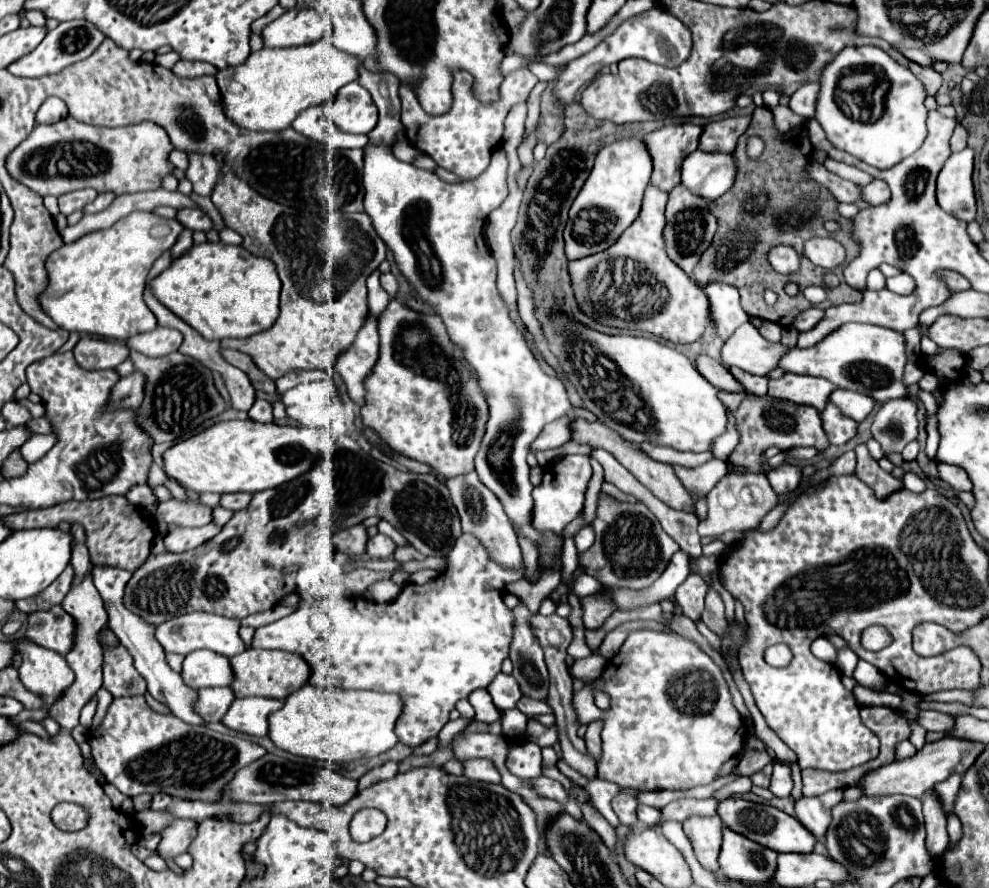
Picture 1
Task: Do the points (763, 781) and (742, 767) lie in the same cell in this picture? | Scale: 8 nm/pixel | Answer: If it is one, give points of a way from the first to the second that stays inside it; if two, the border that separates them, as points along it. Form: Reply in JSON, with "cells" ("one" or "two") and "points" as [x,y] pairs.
{"cells":"two","points":[[750,777],[754,773],[760,771],[760,769],[763,769],[766,765],[773,764]]}

